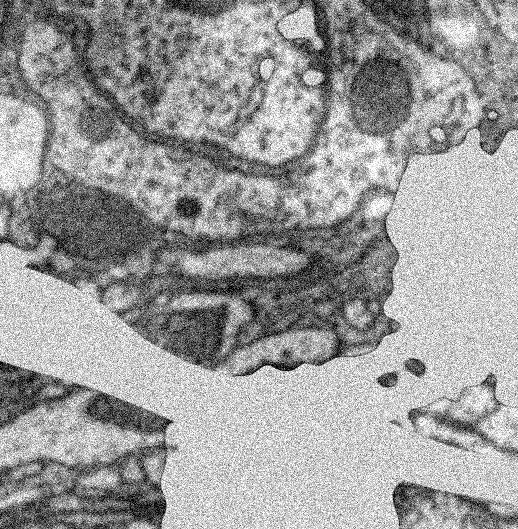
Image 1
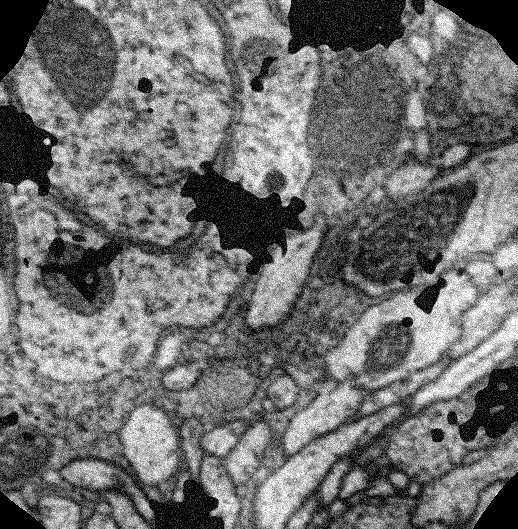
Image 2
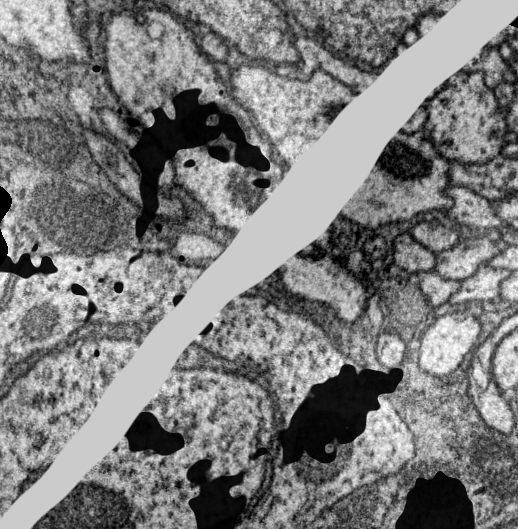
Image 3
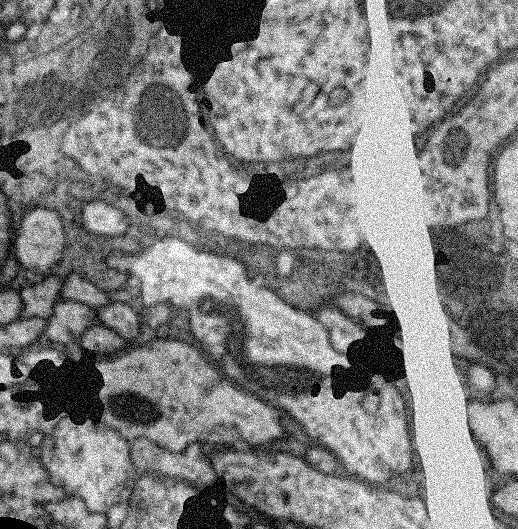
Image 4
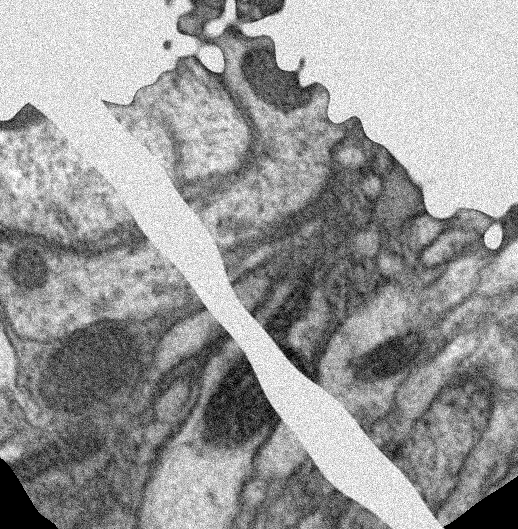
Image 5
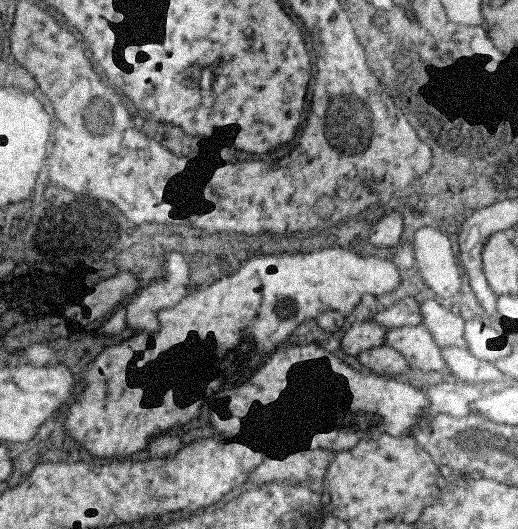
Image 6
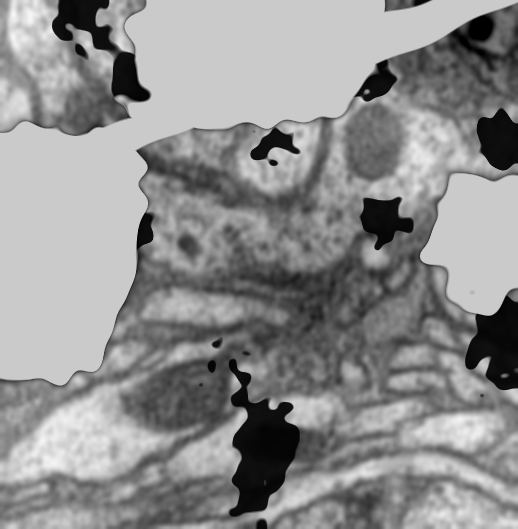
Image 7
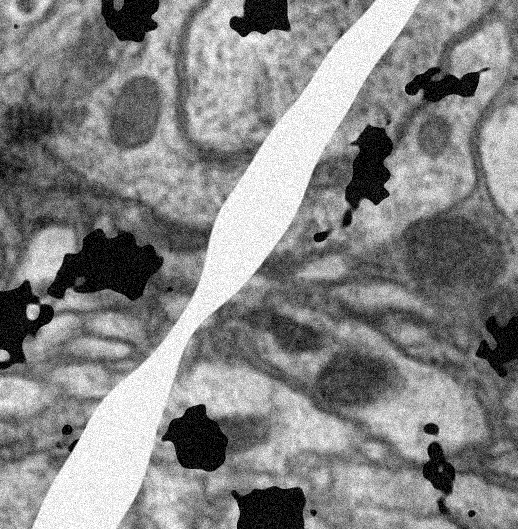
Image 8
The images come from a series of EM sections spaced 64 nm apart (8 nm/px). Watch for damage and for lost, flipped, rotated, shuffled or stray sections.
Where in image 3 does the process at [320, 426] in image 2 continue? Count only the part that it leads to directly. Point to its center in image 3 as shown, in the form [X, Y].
[468, 208]

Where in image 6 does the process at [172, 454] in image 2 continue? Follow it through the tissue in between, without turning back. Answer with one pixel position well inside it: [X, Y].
[434, 258]

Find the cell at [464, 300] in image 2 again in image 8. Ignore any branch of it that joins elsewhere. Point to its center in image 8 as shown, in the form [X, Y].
[241, 413]

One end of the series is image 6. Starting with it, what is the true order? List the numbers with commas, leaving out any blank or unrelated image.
6, 4, 3, 8, 5, 7, 1, 2

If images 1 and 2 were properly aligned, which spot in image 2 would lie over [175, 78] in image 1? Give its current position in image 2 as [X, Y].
[172, 94]

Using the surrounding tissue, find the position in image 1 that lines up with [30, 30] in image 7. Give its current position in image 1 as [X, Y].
[45, 55]

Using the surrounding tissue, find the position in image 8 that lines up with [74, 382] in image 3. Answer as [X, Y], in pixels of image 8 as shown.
[385, 90]

